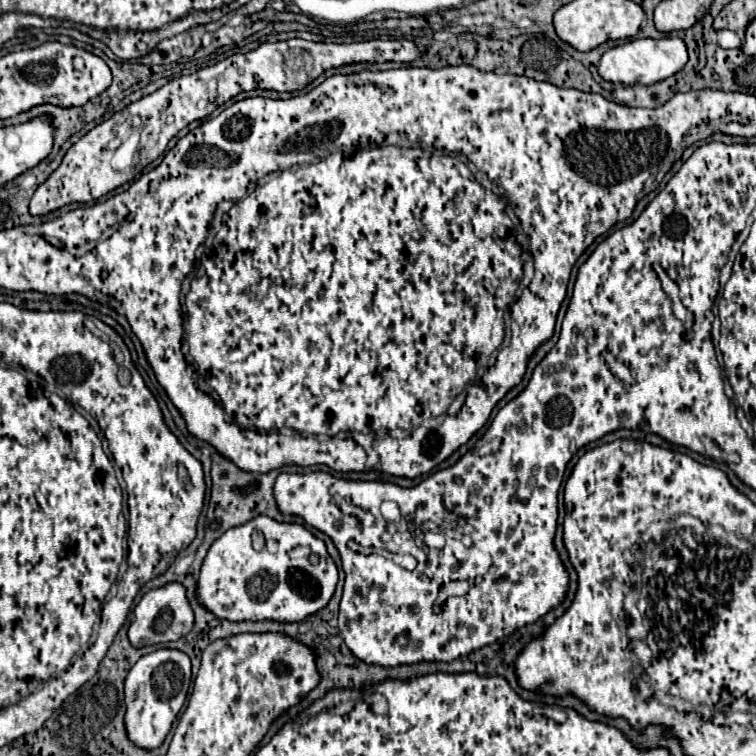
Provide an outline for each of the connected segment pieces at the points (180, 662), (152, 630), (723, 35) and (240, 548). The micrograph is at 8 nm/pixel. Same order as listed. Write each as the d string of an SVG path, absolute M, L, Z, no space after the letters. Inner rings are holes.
M156 649L138 659L130 669L124 683L124 703L126 703L126 729L134 745L142 749L156 749L162 745L164 737L172 729L172 723L182 709L188 687L192 679L190 657L178 649Z
M178 581L166 583L164 587L150 589L142 601L134 609L134 621L128 629L128 639L134 647L146 647L146 645L158 645L176 641L184 635L188 635L194 627L194 613L190 607L190 601L186 597L186 587Z
M724 29L724 31L718 31L718 45L722 49L738 49L742 45L742 41L740 41L738 33Z
M258 515L252 521L228 529L220 539L212 543L208 555L202 563L202 573L198 579L198 599L204 603L208 611L212 611L220 619L228 621L302 621L304 617L320 611L328 605L330 597L334 595L338 583L338 569L330 559L326 545L322 539L314 537L304 525L300 523L278 523L266 515ZM258 529L266 537L266 545L262 551L252 549L252 531Z

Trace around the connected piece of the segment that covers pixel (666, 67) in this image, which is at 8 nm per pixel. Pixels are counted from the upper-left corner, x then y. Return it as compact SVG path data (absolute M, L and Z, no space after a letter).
M662 37L662 39L632 39L624 45L608 49L598 65L598 73L604 81L624 83L624 85L654 85L678 73L688 61L686 43L680 37Z

